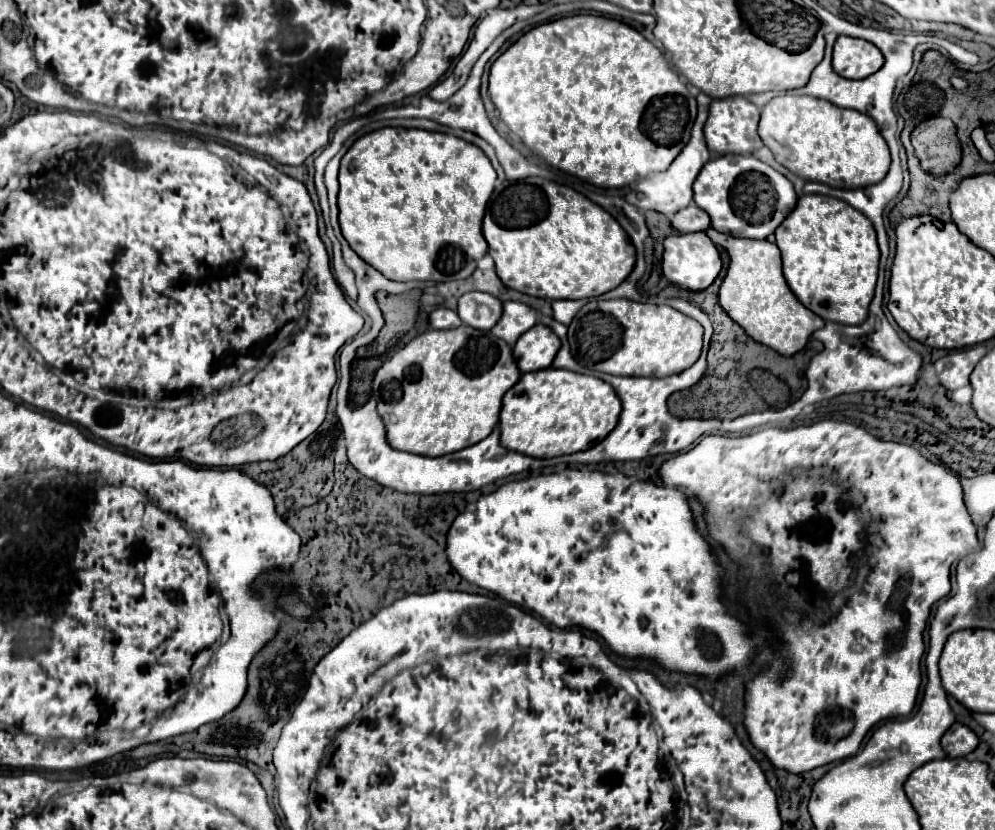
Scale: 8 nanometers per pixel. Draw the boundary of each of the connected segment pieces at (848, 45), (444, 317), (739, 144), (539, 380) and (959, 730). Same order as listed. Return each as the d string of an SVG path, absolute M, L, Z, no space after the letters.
M839 36L833 48L833 70L843 78L861 80L875 74L883 66L883 54L867 40Z
M435 308L429 316L429 322L433 328L437 330L445 330L445 328L457 328L461 326L461 318L457 316L455 310L449 310L449 308Z
M731 96L711 102L711 112L705 122L705 140L713 156L721 154L751 154L763 146L759 134L757 134L757 122L759 122L759 108L751 104L745 96Z
M559 368L529 372L523 374L521 380L503 396L503 408L499 420L501 446L519 454L527 454L531 458L553 458L583 452L609 436L613 426L617 424L619 414L621 414L621 400L617 398L615 390L601 378Z
M955 722L941 738L941 748L947 752L949 758L961 758L969 754L977 748L977 744L979 744L979 738L975 736L975 732L969 726L959 722Z

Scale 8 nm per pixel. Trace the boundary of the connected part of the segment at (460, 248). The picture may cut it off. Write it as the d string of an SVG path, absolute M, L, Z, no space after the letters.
M379 128L347 150L339 168L339 224L349 246L373 268L391 280L449 282L469 278L477 260L487 254L481 220L495 186L495 170L485 152L451 134Z

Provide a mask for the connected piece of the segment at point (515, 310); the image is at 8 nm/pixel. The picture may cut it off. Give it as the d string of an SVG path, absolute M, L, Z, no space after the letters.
M505 302L503 316L493 326L491 332L497 338L505 340L509 346L513 346L517 342L517 338L535 324L537 324L537 310L533 310L531 306L521 304L521 302Z

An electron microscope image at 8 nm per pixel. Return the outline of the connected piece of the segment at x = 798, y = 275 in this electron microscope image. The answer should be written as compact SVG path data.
M805 194L799 198L789 218L785 218L785 222L781 222L781 226L775 230L775 238L783 256L783 274L787 278L787 284L811 312L821 316L825 322L865 322L865 318L869 316L869 304L873 300L879 266L879 248L869 218L865 218L859 210L853 210L853 206L843 200L819 194Z

